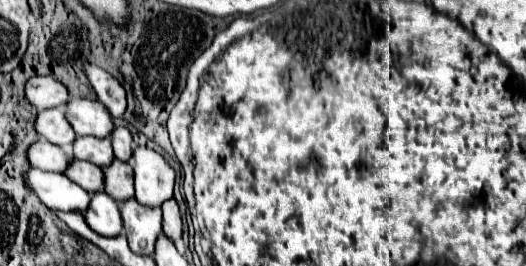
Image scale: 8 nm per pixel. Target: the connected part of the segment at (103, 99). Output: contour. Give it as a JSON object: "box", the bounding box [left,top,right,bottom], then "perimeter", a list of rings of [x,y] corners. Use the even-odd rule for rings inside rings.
{"box":[84,65,126,117],"perimeter":[[[84,65],[84,73],[90,81],[90,85],[94,87],[100,103],[108,109],[108,113],[112,117],[122,117],[124,109],[126,109],[126,95],[122,85],[104,69],[100,69],[98,65]]]}

